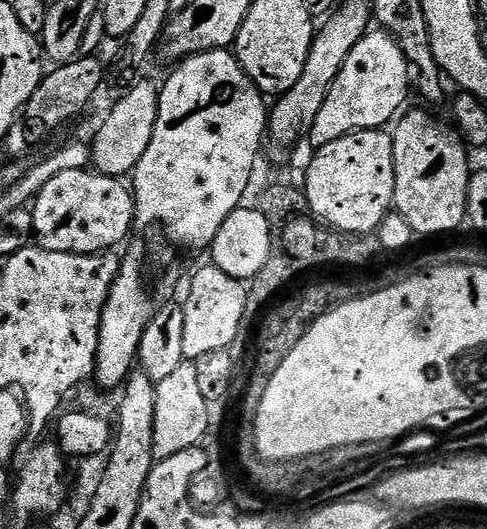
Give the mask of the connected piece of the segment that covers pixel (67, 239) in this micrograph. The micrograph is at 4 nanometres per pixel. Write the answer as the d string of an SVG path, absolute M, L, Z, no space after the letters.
M93 169L56 173L32 203L34 212L34 234L37 246L56 253L76 253L77 255L94 255L98 251L117 248L130 235L134 222L134 196L131 188L126 187L121 178L112 175L100 175Z

